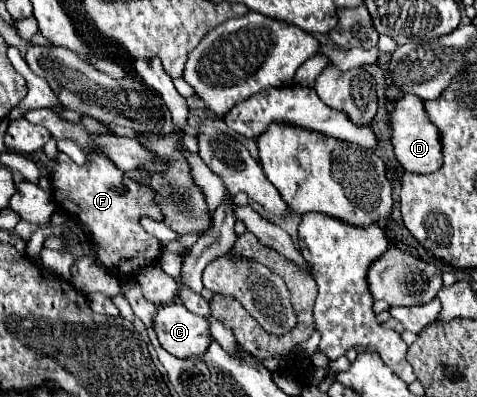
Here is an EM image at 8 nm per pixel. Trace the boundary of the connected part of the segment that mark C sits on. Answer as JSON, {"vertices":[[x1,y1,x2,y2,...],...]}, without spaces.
{"vertices":[[177,302,157,306,153,330,159,344,177,358,203,354,211,342,209,322]]}

